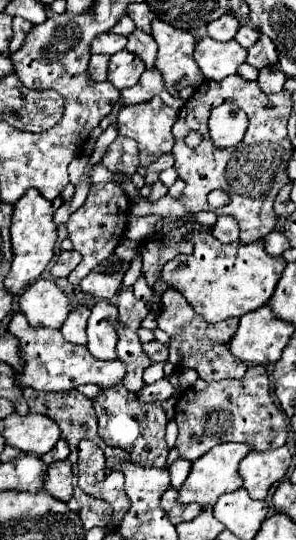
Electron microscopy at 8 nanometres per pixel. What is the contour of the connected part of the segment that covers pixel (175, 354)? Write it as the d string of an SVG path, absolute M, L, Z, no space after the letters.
M166 289L162 293L160 305L162 305L162 309L158 313L158 327L162 331L166 331L170 337L168 363L172 363L176 371L194 369L198 373L198 377L208 381L208 383L244 377L248 365L244 361L236 363L232 353L228 353L228 341L238 327L238 317L230 317L230 319L224 319L220 323L208 325L206 321L202 321L202 317L198 313L192 313L192 307L174 289Z

